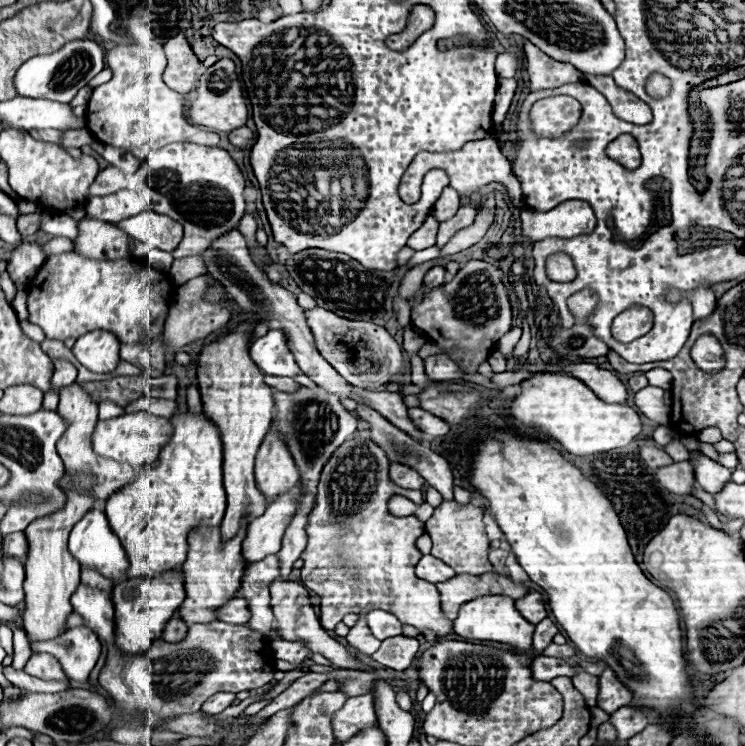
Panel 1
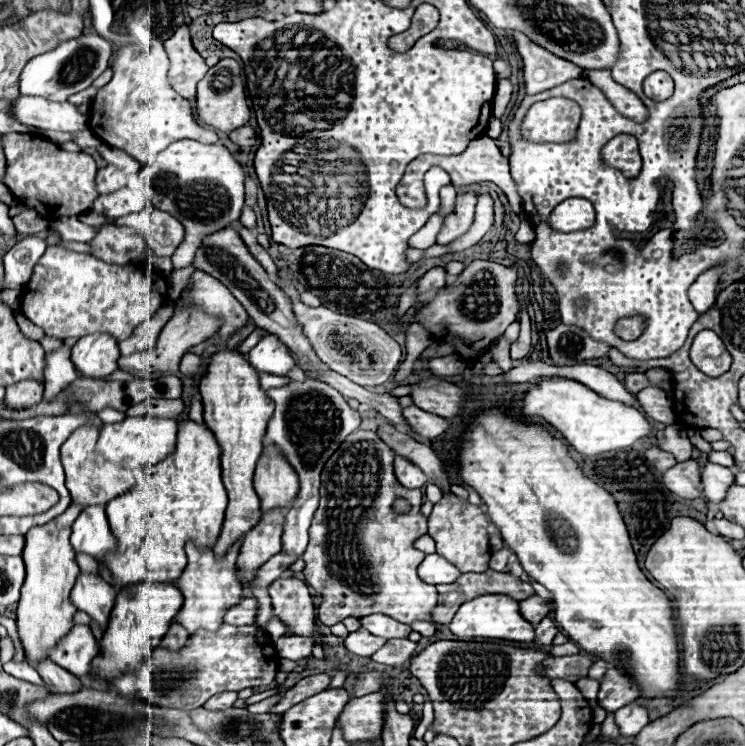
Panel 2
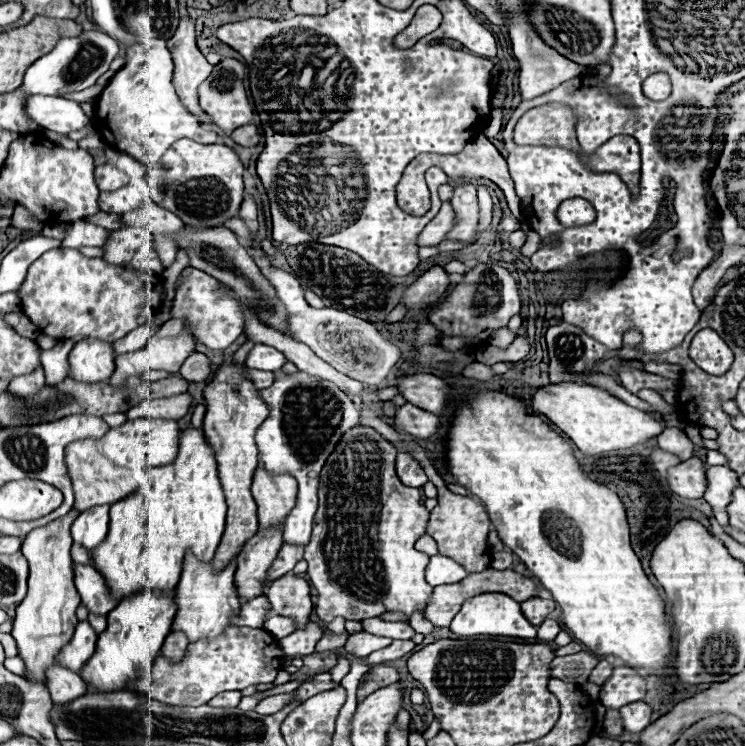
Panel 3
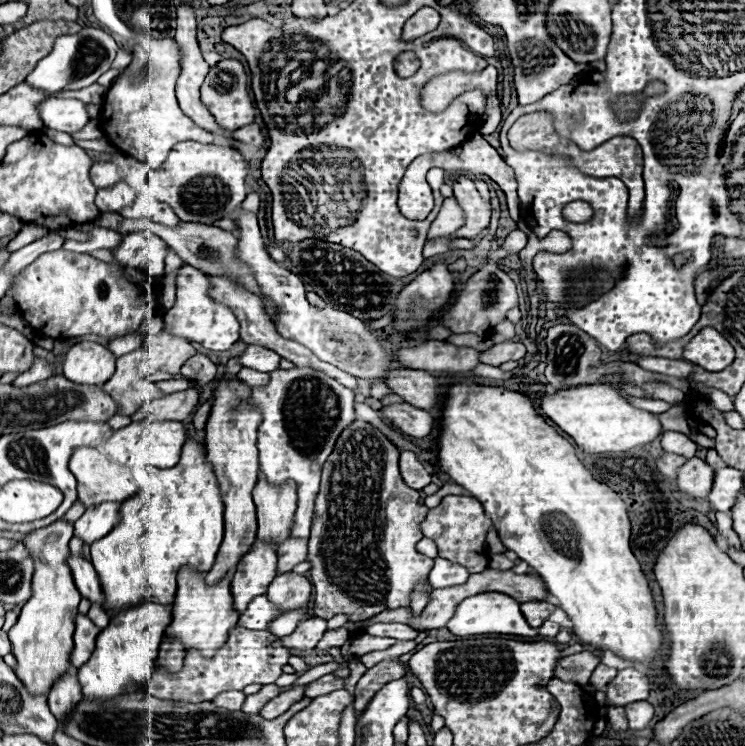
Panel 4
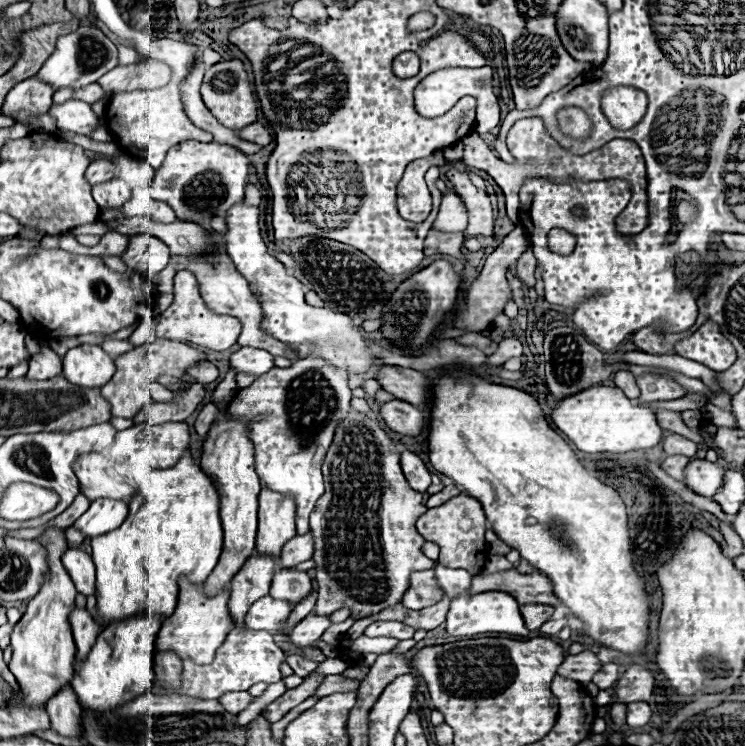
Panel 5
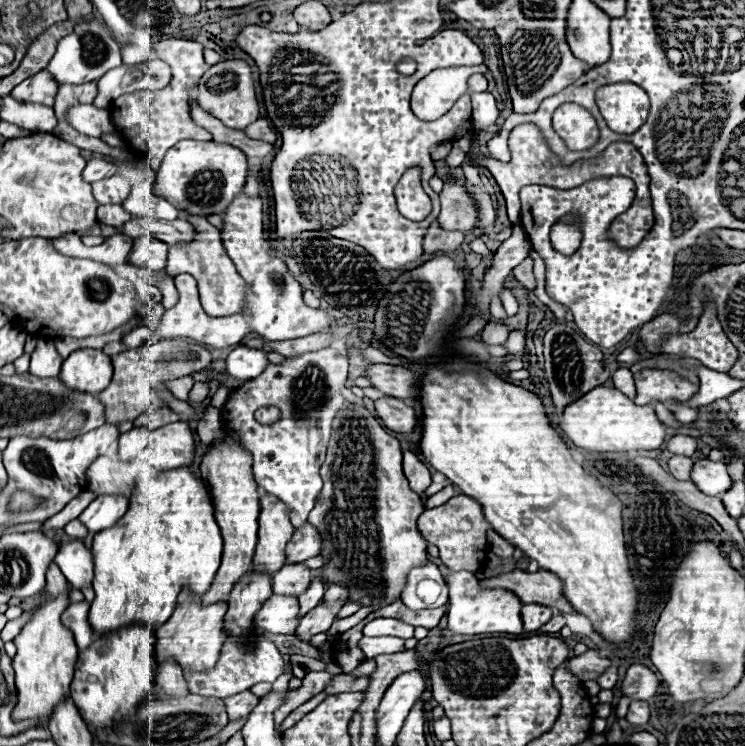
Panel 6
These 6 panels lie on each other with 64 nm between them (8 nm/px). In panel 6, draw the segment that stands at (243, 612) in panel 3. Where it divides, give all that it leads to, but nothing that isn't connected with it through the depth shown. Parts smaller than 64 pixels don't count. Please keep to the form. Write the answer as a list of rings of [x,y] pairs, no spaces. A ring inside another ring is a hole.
[[[270,596],[256,612],[254,626],[262,632],[270,634],[286,634],[296,636],[298,628],[298,600],[294,596]]]

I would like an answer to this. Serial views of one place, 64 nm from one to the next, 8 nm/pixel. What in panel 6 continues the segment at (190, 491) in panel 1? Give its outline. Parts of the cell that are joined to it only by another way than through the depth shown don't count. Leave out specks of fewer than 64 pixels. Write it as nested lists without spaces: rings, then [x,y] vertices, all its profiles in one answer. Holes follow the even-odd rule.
[[[122,460],[128,472],[134,476],[134,492],[130,496],[128,512],[112,526],[94,536],[94,592],[96,598],[90,606],[90,624],[94,634],[106,636],[124,628],[126,624],[148,624],[154,630],[164,624],[176,604],[176,596],[188,588],[192,596],[204,596],[208,592],[214,574],[220,566],[222,536],[214,520],[212,498],[204,480],[196,478],[188,468],[176,468],[172,472],[156,470],[144,460]]]

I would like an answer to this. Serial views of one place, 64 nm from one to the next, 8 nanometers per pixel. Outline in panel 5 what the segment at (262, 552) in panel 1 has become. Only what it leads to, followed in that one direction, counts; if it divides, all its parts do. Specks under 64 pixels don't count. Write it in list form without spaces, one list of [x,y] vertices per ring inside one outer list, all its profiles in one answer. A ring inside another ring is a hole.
[[[254,554],[244,568],[234,576],[230,588],[230,616],[236,628],[244,628],[244,616],[248,614],[250,606],[268,596],[272,576],[274,576],[276,562],[270,556]]]

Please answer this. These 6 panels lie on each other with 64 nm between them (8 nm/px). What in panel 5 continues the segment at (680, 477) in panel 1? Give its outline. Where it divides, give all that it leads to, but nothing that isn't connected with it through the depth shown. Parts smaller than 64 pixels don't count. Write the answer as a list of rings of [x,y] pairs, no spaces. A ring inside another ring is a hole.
[[[692,460],[686,466],[684,482],[702,496],[714,496],[724,486],[724,468],[708,460]]]

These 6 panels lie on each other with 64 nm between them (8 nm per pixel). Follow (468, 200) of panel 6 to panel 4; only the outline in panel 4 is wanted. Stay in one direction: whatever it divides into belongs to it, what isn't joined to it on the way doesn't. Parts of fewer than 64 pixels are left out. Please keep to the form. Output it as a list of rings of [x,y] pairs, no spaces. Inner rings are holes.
[[[444,198],[440,214],[436,216],[436,220],[428,230],[428,240],[438,236],[450,236],[452,232],[456,232],[456,228],[462,228],[462,226],[464,226],[462,208],[456,204],[454,198]]]

